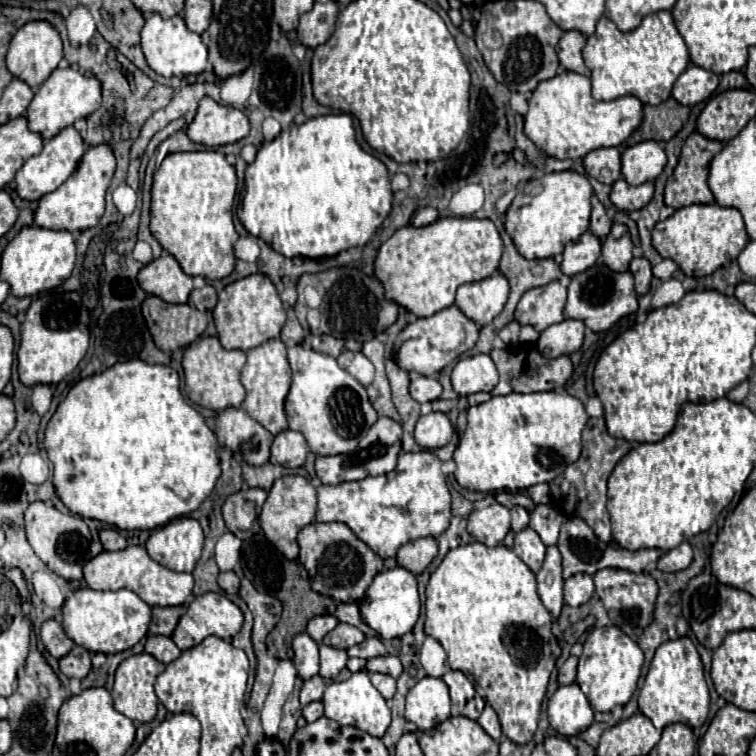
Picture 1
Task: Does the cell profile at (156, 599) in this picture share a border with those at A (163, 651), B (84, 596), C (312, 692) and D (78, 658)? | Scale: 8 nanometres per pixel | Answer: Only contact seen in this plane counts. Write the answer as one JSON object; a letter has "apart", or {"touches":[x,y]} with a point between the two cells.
{"A":"apart","B":{"touches":[119,589]},"C":"apart","D":"apart"}

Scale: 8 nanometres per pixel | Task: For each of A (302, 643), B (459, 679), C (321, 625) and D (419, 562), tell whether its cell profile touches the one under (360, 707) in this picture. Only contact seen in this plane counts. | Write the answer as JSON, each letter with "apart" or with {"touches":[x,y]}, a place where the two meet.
{"A":"apart","B":"apart","C":"apart","D":"apart"}

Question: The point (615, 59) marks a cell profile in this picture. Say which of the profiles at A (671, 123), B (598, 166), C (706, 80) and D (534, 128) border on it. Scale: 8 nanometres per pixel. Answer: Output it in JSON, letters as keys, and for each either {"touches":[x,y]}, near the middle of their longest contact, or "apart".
{"A":{"touches":[659,103]},"B":"apart","C":{"touches":[676,80]},"D":{"touches":[612,99]}}

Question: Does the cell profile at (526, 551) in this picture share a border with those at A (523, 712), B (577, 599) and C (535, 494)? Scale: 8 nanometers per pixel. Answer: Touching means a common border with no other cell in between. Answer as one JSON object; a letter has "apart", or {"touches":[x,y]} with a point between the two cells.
{"A":{"touches":[523,561]},"B":"apart","C":"apart"}

